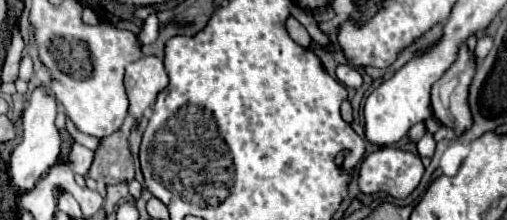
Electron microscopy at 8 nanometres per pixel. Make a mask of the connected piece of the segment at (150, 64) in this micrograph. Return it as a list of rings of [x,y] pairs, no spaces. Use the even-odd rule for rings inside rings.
[[[148,54],[126,66],[126,90],[130,100],[130,112],[136,122],[142,118],[144,110],[154,102],[160,90],[168,86],[168,72],[160,56]]]

